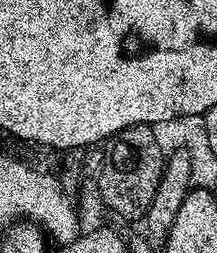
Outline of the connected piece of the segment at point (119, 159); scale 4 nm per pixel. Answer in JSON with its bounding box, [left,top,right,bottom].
[96,125,167,223]

